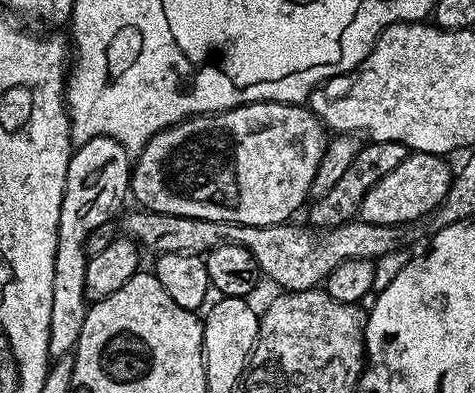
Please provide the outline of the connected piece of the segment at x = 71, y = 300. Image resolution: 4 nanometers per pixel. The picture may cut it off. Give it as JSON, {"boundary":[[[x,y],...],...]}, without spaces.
{"boundary":[[[106,134],[81,143],[70,155],[54,257],[52,324],[48,326],[51,359],[71,353],[80,340],[80,328],[84,328],[84,316],[88,309],[84,292],[84,272],[88,261],[86,241],[94,228],[117,215],[122,201],[128,198],[131,169],[132,156],[117,140]]]}

